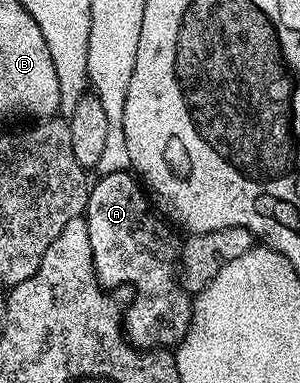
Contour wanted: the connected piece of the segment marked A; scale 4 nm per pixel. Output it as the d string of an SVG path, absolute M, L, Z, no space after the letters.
M131 172L106 173L99 180L97 185L95 182L88 190L88 206L84 208L83 216L86 231L90 231L90 251L96 277L108 291L116 291L112 289L119 285L132 288L132 306L123 310L122 324L125 337L135 348L141 351L171 350L183 341L188 331L188 322L192 319L193 298L178 276L181 238L176 238L177 230L157 212L149 194Z

